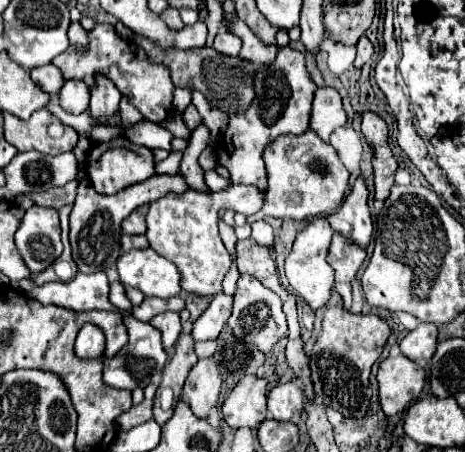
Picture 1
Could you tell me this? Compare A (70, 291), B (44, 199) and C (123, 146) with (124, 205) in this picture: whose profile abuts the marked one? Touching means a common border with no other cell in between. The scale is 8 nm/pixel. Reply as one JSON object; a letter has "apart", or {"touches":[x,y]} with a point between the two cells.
{"A":{"touches":[91,273]},"B":{"touches":[76,192]},"C":{"touches":[116,192]}}

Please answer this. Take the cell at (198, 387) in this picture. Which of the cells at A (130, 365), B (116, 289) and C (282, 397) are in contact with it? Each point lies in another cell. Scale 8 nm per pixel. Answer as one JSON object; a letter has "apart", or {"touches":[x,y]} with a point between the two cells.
{"A":"apart","B":"apart","C":"apart"}

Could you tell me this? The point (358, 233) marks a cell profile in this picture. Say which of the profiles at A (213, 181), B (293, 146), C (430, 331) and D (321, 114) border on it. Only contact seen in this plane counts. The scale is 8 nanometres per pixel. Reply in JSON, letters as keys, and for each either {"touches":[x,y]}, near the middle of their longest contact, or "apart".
{"A":"apart","B":{"touches":[340,204]},"C":"apart","D":"apart"}

